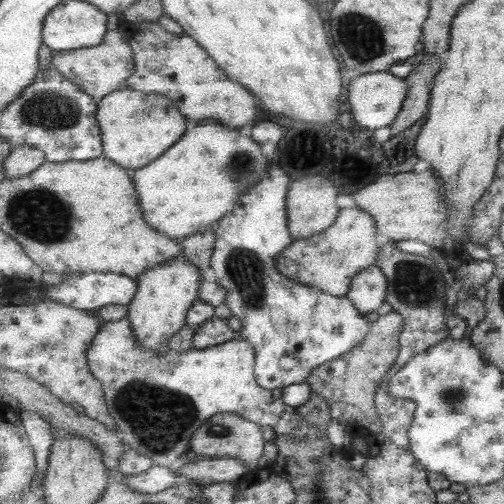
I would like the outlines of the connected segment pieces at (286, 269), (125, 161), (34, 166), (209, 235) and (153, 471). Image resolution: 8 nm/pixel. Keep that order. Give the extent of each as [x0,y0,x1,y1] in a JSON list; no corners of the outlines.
[[278,206,381,297],[98,88,189,172],[3,144,47,179],[183,227,216,279],[125,464,181,495]]

